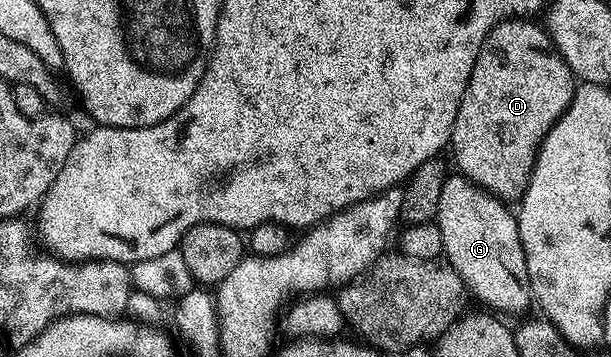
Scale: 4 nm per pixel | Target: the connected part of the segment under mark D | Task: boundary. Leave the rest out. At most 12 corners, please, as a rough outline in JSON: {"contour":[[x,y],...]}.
{"contour":[[545,27],[487,34],[450,131],[457,171],[521,201],[574,73]]}

